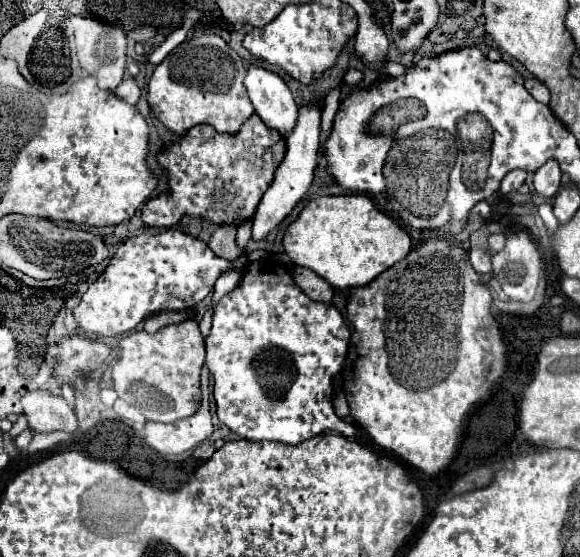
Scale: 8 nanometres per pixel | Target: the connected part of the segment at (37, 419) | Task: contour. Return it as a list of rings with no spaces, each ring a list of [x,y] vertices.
[[[46,389],[30,391],[22,397],[24,415],[28,417],[30,429],[34,433],[48,433],[48,431],[64,431],[72,433],[78,427],[78,417],[74,407]]]

